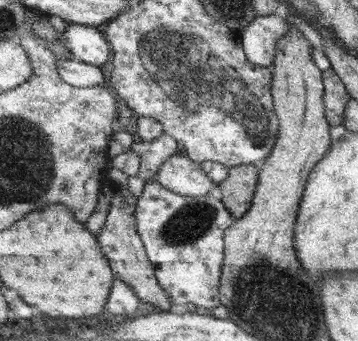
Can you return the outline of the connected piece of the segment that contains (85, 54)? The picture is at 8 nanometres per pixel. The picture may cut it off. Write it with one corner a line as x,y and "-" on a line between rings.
67,22
63,38
64,46
79,61
98,67
112,58
113,50
109,40
95,26

